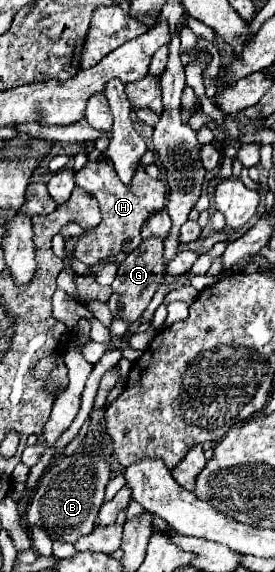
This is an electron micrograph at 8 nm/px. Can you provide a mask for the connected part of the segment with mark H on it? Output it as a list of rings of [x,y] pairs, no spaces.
[[[100,160],[100,162],[86,162],[86,166],[82,170],[74,172],[74,180],[76,186],[86,188],[86,192],[90,196],[94,196],[98,200],[98,206],[102,210],[102,222],[98,224],[98,228],[94,232],[84,232],[84,230],[76,223],[70,222],[66,224],[60,231],[64,240],[78,236],[78,248],[74,250],[76,260],[92,266],[102,258],[108,256],[118,256],[120,252],[132,252],[140,242],[140,230],[142,226],[148,222],[148,218],[160,210],[166,208],[166,198],[168,198],[168,188],[162,180],[154,180],[146,174],[144,164],[140,162],[130,186],[122,184],[112,160]]]

